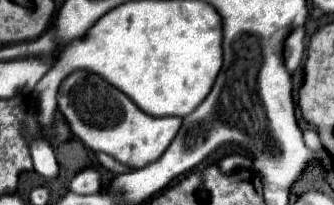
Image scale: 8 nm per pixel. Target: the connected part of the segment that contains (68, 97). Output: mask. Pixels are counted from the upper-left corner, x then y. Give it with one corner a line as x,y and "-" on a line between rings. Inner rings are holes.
85,70
73,72
61,82
57,106
63,112
71,132
83,140
87,148
93,152
101,150
129,168
143,168
149,162
159,160
181,126
181,118
177,116
155,118
145,114
121,90
105,82
101,76

